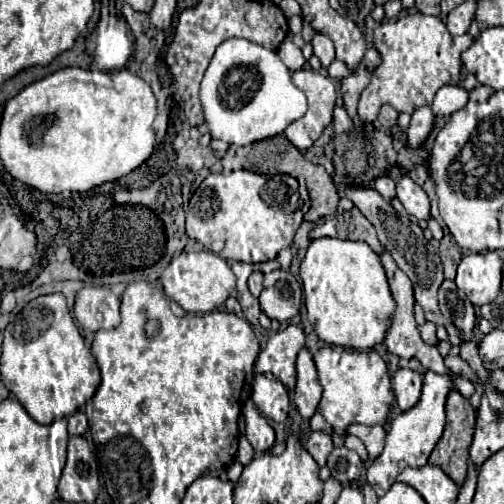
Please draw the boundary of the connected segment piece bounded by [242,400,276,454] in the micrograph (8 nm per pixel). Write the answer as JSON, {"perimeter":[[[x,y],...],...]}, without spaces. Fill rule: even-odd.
{"perimeter":[[[248,400],[242,408],[242,414],[244,414],[244,422],[246,422],[246,438],[250,440],[252,448],[258,452],[258,454],[264,454],[268,452],[272,446],[274,446],[274,440],[276,440],[276,434],[274,434],[274,428],[266,422],[266,418],[256,410],[254,402]]]}

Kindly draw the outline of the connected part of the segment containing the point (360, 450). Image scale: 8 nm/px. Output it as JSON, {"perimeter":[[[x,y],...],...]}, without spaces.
{"perimeter":[[[346,434],[346,436],[344,436],[344,446],[350,448],[350,450],[354,450],[364,462],[368,460],[368,452],[366,452],[366,448],[364,448],[364,444],[362,444],[360,438],[356,438],[356,436],[352,436],[352,434]]]}

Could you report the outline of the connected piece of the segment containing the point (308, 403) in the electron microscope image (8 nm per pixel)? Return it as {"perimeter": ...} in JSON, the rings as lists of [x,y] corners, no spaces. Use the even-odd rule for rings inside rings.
{"perimeter":[[[308,348],[300,350],[296,370],[298,370],[298,376],[296,376],[296,388],[294,388],[294,402],[300,416],[310,418],[316,412],[316,406],[320,402],[322,388],[320,388],[316,366]]]}

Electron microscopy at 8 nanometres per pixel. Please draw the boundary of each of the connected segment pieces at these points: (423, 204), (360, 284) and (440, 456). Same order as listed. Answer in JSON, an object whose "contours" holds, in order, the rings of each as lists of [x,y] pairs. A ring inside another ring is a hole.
{"contours":[[[[402,174],[400,182],[396,184],[396,196],[408,210],[408,214],[416,216],[418,220],[430,218],[430,200],[428,194],[406,174]]],[[[340,238],[312,240],[300,266],[300,278],[308,320],[322,342],[364,350],[384,340],[396,304],[382,262],[366,242]]],[[[452,390],[446,402],[446,428],[428,462],[442,468],[458,486],[464,484],[468,474],[468,448],[472,444],[474,424],[476,414],[470,410],[468,400],[458,390]]]]}

